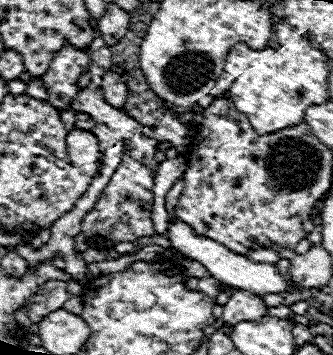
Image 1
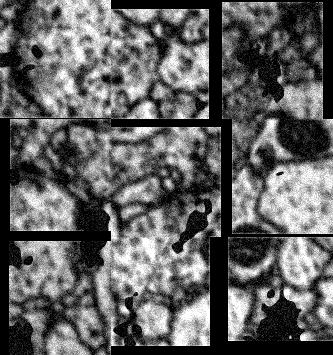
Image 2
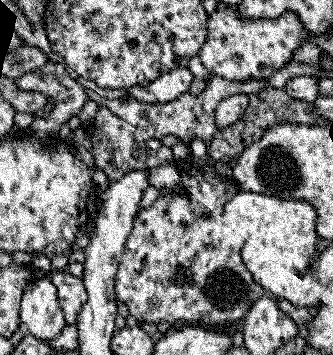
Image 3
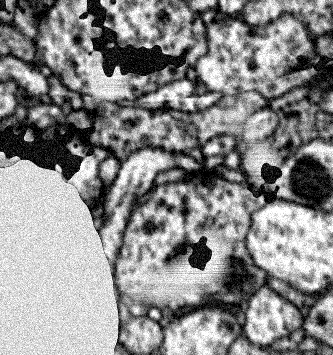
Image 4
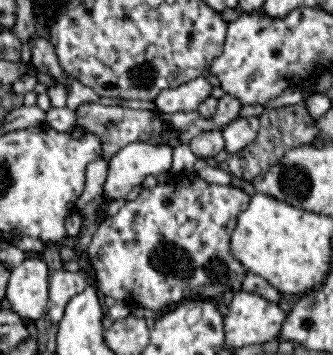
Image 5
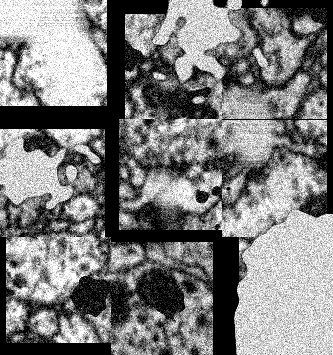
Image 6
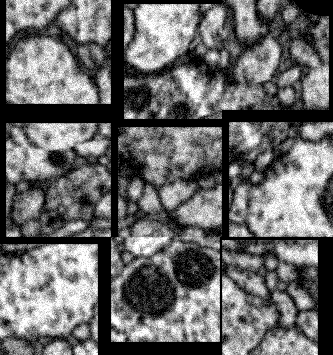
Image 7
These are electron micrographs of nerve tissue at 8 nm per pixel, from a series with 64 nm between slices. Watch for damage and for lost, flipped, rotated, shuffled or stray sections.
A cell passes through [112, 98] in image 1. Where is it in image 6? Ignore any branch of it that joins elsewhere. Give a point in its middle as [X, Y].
[83, 207]

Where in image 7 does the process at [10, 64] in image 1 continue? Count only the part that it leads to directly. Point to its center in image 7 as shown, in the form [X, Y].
[57, 354]

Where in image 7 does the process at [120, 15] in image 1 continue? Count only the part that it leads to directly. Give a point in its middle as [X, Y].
[30, 228]

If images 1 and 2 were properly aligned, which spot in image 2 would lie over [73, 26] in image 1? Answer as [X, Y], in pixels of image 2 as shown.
[243, 40]

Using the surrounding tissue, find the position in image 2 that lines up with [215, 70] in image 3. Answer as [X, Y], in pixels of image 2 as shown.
[180, 90]

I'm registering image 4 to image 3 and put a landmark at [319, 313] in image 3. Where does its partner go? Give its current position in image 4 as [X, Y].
[322, 301]

